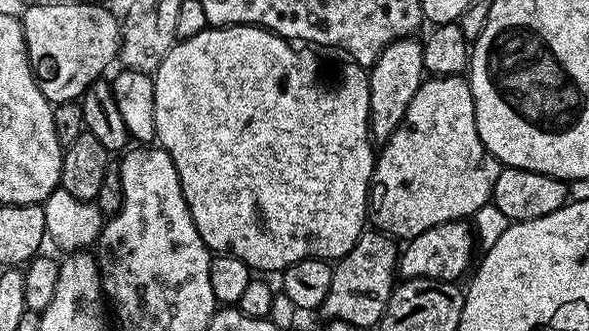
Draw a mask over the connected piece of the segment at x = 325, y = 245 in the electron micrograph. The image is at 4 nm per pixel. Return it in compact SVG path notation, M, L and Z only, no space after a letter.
M208 25L204 31L197 33L197 37L180 39L176 42L165 57L165 61L161 61L161 65L153 73L155 80L155 137L158 146L164 147L169 153L169 157L173 157L173 165L177 169L177 177L181 181L181 193L189 205L189 213L197 225L197 233L201 233L201 241L205 241L208 249L224 255L236 255L238 259L245 261L248 267L259 273L267 273L263 271L279 273L282 272L283 268L302 259L338 261L342 255L349 253L349 249L353 249L353 245L363 236L369 223L371 174L375 172L375 160L377 158L377 151L373 146L371 137L371 126L369 125L369 81L367 76L359 75L359 71L355 71L355 67L351 67L351 71L347 71L347 75L343 75L343 83L339 83L339 91L323 91L323 87L319 87L319 83L315 83L315 63L311 63L311 55L295 55L295 51L291 51L291 47L279 43L279 39L271 39L271 35L263 35L263 31L256 31L254 27L212 27Z

